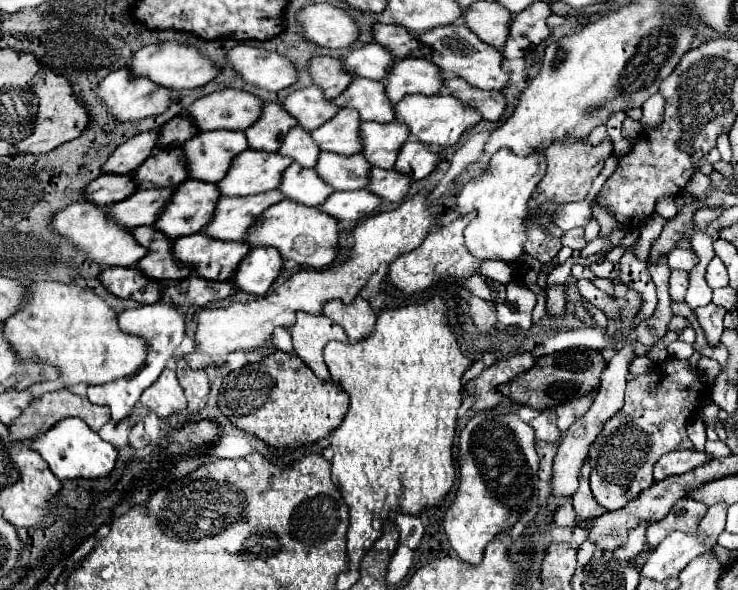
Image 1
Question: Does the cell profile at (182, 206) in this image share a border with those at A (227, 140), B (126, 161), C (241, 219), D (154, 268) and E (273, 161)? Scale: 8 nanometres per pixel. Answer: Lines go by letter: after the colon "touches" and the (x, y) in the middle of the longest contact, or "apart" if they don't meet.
A: touches (201, 181)
B: apart
C: touches (210, 214)
D: touches (161, 233)
E: touches (217, 190)

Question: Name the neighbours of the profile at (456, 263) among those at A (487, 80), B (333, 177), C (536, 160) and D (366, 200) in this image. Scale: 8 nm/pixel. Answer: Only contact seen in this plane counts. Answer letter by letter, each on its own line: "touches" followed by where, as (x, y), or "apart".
A: apart
B: apart
C: touches (464, 236)
D: apart

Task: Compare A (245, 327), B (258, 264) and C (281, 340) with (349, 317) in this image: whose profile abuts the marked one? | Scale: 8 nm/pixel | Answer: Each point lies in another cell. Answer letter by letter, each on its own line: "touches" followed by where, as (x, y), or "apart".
A: touches (336, 298)
B: apart
C: apart

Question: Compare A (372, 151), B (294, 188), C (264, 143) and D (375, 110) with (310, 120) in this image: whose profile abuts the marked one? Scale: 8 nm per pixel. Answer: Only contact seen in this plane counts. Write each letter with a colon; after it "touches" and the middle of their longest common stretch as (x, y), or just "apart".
A: apart
B: apart
C: touches (288, 113)
D: touches (334, 104)

